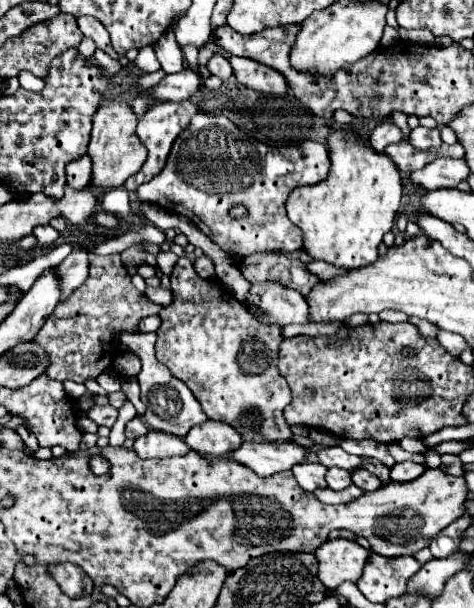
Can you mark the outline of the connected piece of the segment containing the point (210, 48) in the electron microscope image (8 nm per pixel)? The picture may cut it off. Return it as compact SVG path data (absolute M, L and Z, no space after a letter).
M211 32L211 38L207 40L207 44L203 44L203 46L199 48L199 64L207 64L207 62L209 62L209 58L211 58L213 54L221 54L228 60L230 59L231 54L226 52L225 50L221 50L221 48L217 48L213 40L215 40L215 34Z

